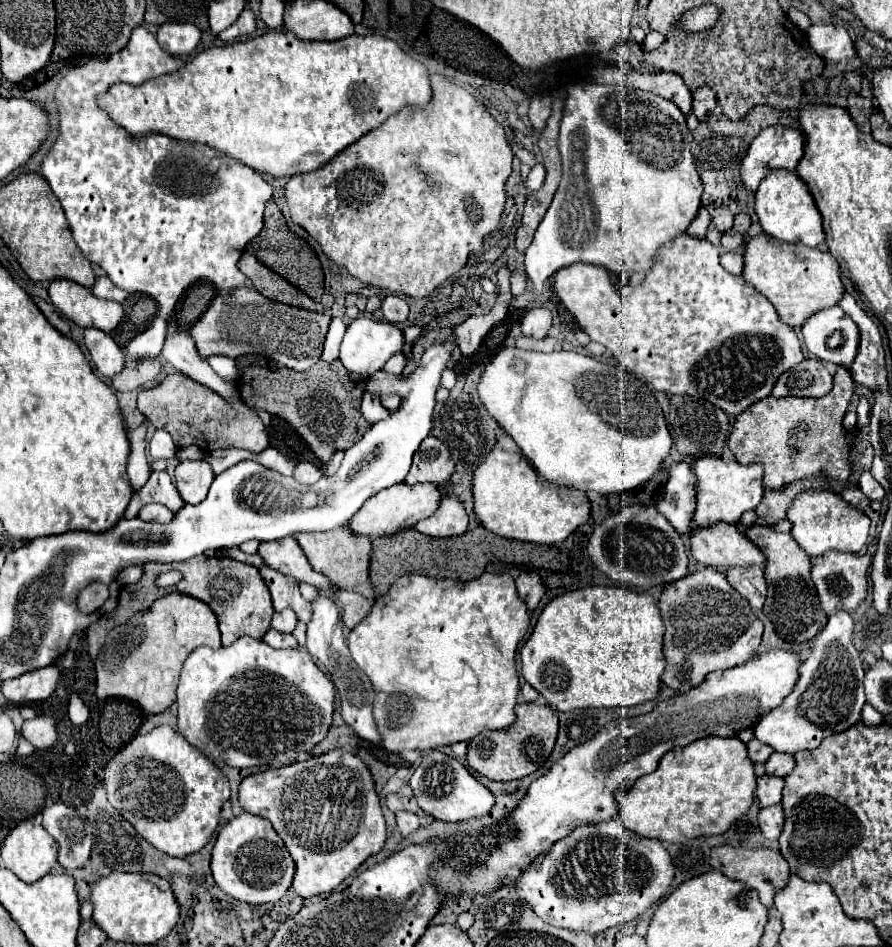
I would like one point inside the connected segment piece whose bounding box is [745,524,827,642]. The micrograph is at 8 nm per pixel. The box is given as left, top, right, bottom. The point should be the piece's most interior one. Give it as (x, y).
(792, 605)

